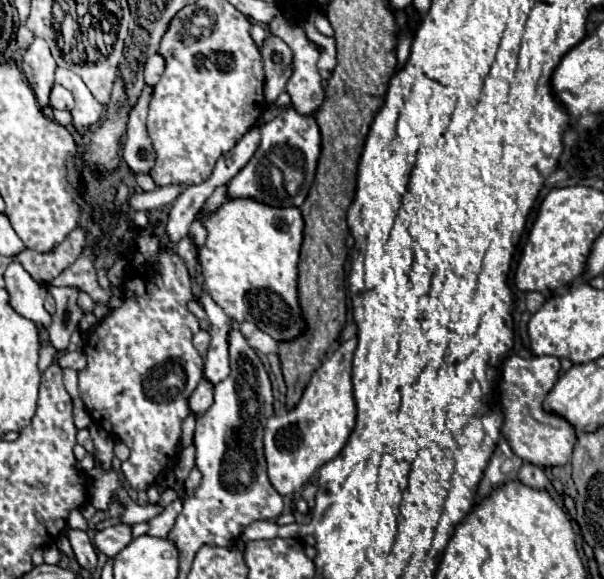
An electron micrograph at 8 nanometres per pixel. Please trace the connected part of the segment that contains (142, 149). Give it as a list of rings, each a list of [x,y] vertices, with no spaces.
[[[146,85],[136,107],[128,115],[128,129],[124,135],[124,145],[122,145],[122,157],[128,163],[128,167],[138,173],[148,173],[154,165],[154,147],[152,141],[146,133],[146,117],[148,117],[148,103],[152,97],[152,87]]]

